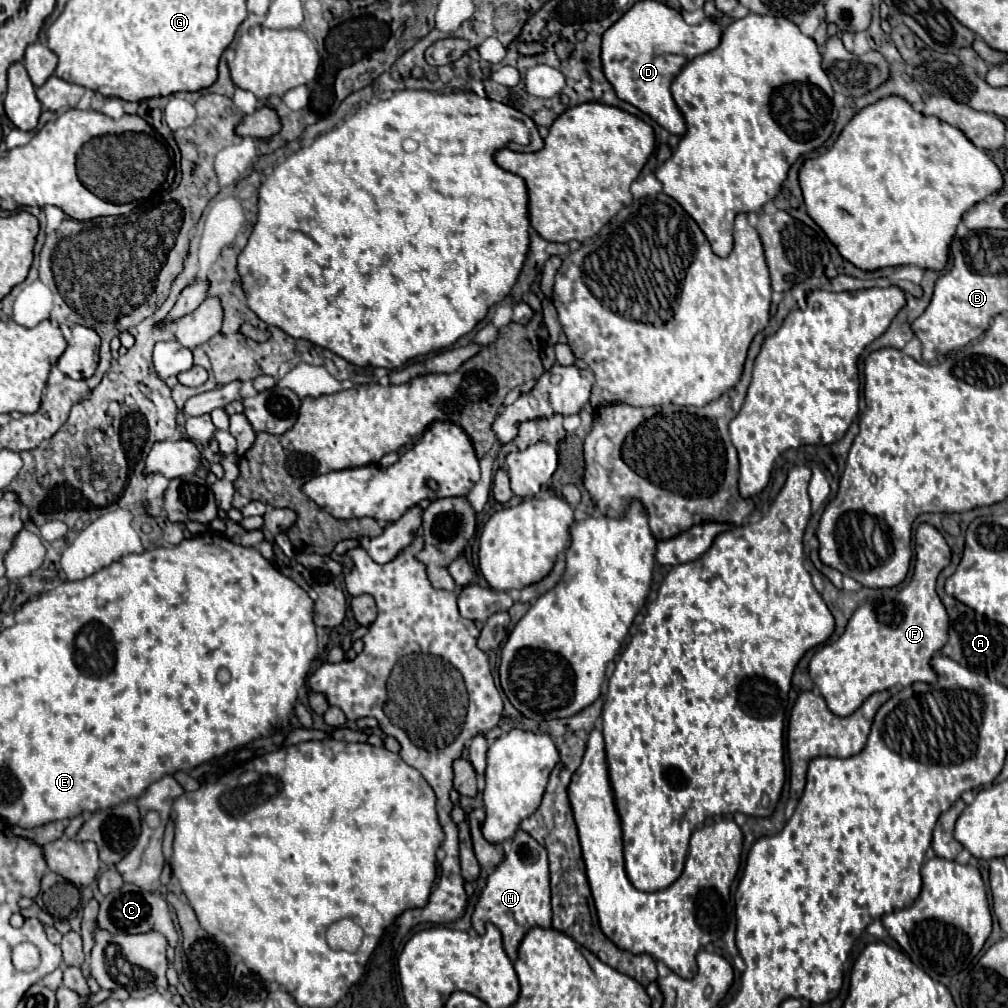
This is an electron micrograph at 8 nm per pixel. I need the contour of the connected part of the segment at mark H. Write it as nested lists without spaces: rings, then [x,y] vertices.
[[[518,829],[516,835],[504,841],[502,845],[504,845],[504,859],[486,879],[486,885],[474,905],[472,927],[482,935],[484,925],[494,923],[502,933],[506,955],[510,957],[510,961],[516,961],[522,937],[532,927],[550,927],[552,921],[548,857],[546,849],[522,829]]]

